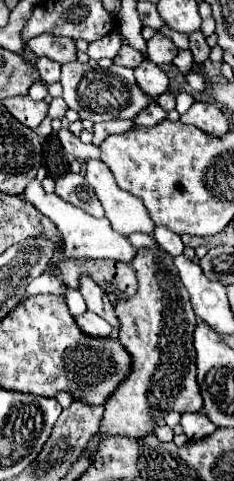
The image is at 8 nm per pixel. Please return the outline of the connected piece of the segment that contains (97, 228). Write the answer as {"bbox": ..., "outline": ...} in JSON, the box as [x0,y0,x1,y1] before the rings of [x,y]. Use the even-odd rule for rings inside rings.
{"bbox":[25,181,135,263],"outline":[[[33,181],[27,185],[25,199],[29,199],[33,206],[45,217],[49,217],[61,237],[63,237],[63,259],[69,257],[77,257],[77,259],[115,259],[115,261],[125,261],[129,263],[135,257],[135,249],[129,245],[129,241],[125,239],[125,235],[119,235],[117,231],[111,229],[111,223],[103,217],[103,219],[93,219],[91,215],[83,213],[81,209],[63,201],[55,193],[48,194],[44,191],[41,181]]]}

